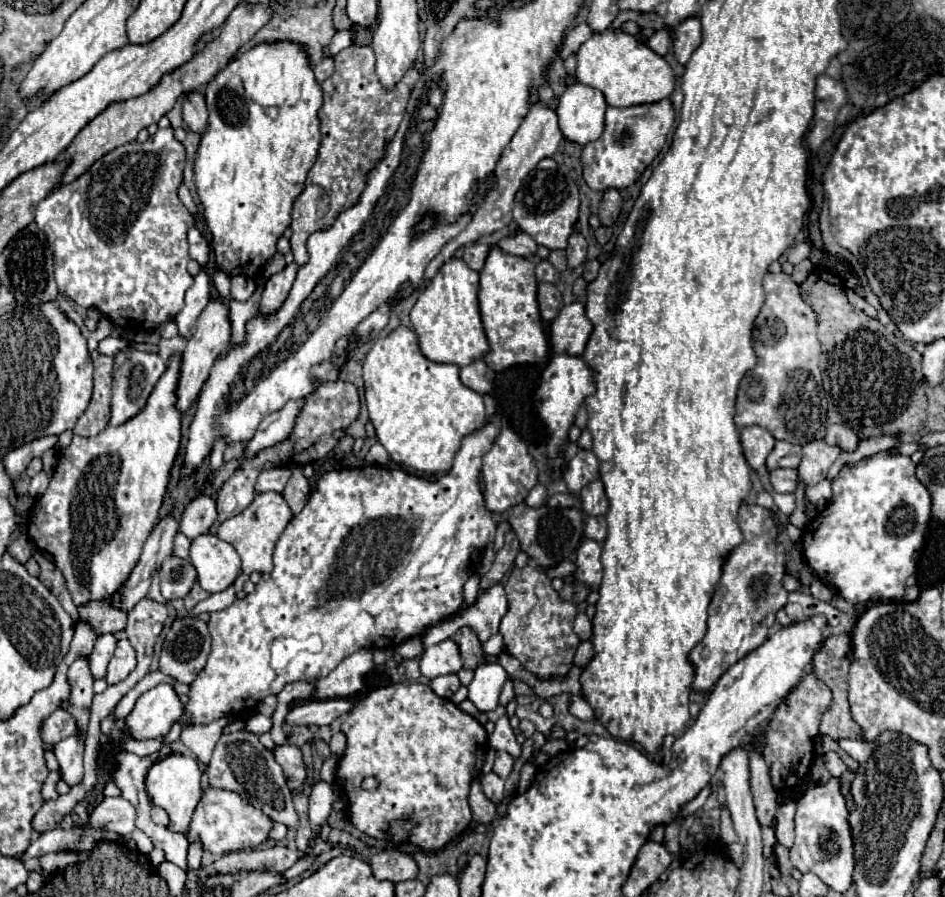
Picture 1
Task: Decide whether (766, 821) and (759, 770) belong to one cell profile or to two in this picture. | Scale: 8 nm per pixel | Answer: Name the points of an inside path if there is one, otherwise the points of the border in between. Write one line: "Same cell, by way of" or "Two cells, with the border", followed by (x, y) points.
Same cell, by way of (764, 818)

